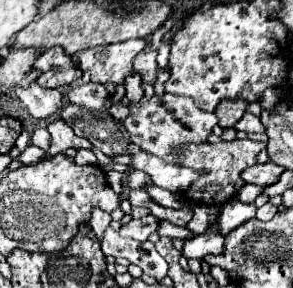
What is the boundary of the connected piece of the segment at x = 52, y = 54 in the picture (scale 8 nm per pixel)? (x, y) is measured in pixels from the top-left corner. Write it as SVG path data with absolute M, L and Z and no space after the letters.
M58 48L40 54L34 62L34 70L36 82L42 88L64 88L82 76L82 70L74 66L72 58Z

